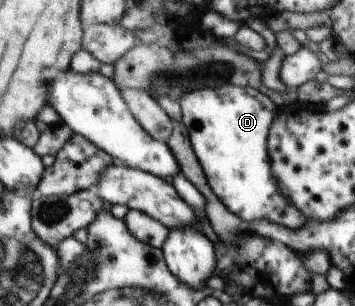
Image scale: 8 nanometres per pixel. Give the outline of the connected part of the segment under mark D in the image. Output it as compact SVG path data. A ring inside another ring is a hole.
M223 84L216 88L200 87L183 92L177 100L181 108L181 123L189 132L189 141L204 173L210 190L216 198L232 213L238 216L242 223L254 219L266 219L271 223L298 230L305 225L306 220L300 211L297 211L279 193L271 170L266 152L267 134L273 124L279 104L275 103L273 96L250 87L241 87L233 84Z

